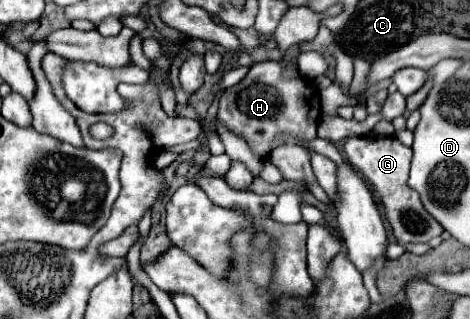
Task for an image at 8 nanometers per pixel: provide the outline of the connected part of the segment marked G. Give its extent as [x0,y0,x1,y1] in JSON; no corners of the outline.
[344,138,442,244]

